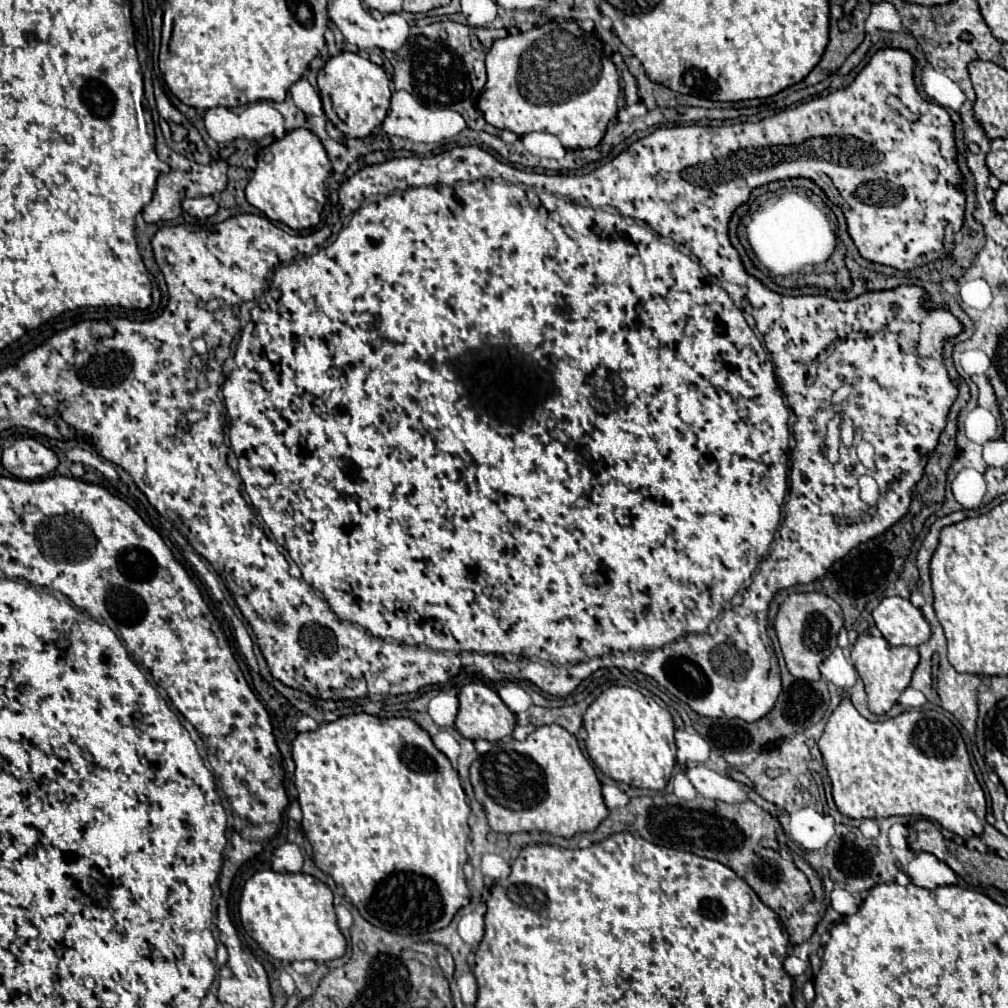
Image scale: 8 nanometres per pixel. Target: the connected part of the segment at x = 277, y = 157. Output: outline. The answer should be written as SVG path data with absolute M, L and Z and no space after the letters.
M294 129L284 139L274 141L258 153L258 165L246 187L246 199L270 221L286 223L302 231L320 223L320 213L328 197L326 179L332 173L322 141L308 129Z

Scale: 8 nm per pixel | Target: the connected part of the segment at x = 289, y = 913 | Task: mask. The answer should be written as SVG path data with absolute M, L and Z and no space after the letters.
M272 869L254 873L242 889L240 919L246 933L280 961L312 959L322 963L346 953L346 939L336 921L332 891L326 883L306 873L276 873Z

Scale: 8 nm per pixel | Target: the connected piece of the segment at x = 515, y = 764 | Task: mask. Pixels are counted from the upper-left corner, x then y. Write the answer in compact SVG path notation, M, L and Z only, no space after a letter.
M560 725L536 727L524 741L496 743L496 747L490 753L478 757L472 763L470 779L474 795L488 817L488 825L498 833L540 831L570 839L576 833L594 831L600 825L600 821L606 819L610 813L600 791L600 781L590 761L582 755L576 737Z

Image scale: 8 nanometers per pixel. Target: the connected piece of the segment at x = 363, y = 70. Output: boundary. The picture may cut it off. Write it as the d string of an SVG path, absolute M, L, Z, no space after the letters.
M340 53L330 57L318 71L318 89L326 115L348 137L366 137L378 129L390 109L390 79L386 71L358 53Z

